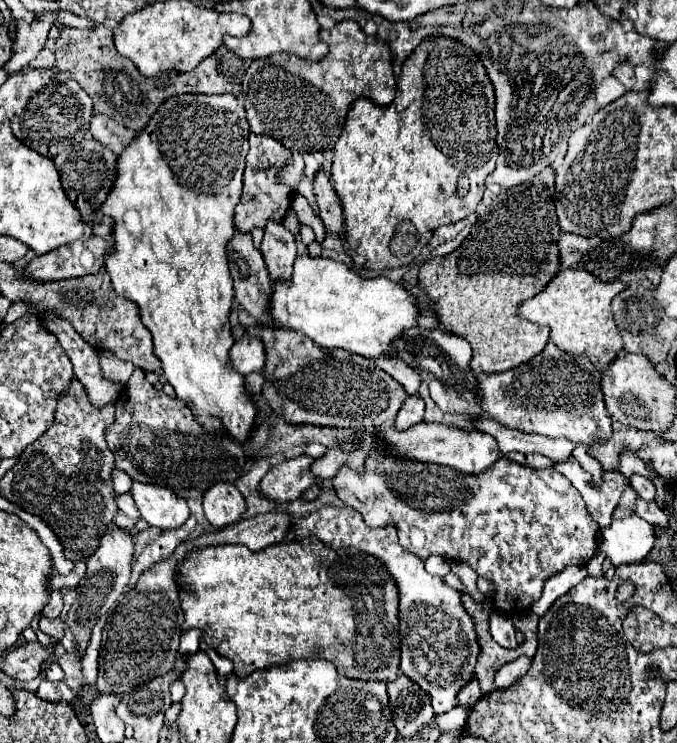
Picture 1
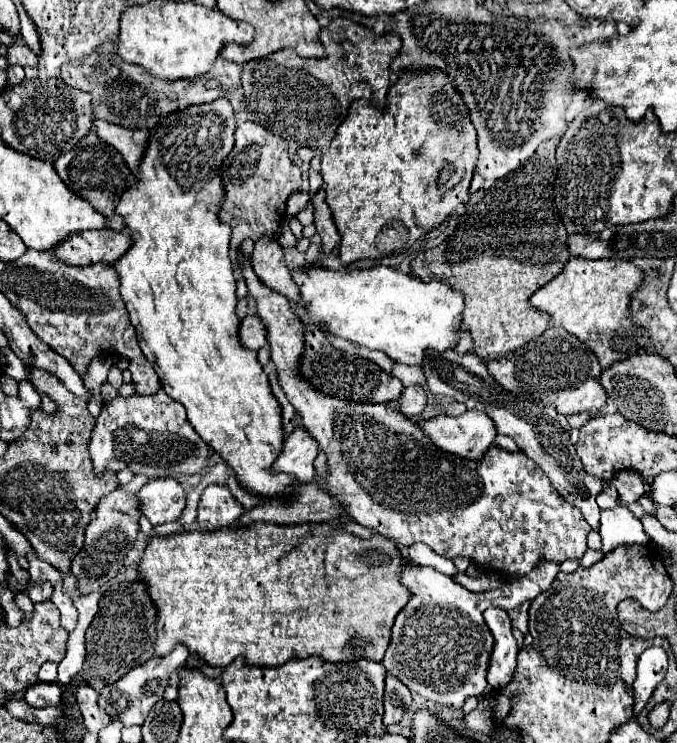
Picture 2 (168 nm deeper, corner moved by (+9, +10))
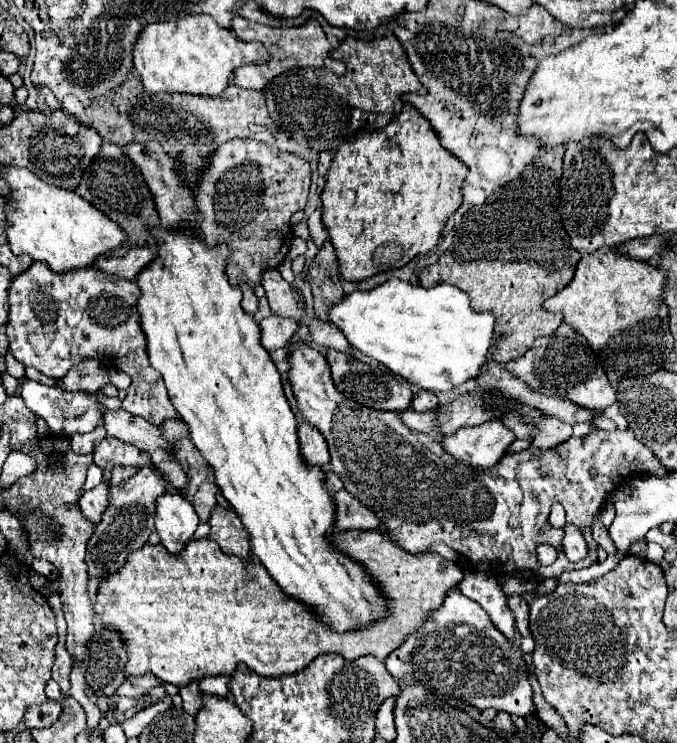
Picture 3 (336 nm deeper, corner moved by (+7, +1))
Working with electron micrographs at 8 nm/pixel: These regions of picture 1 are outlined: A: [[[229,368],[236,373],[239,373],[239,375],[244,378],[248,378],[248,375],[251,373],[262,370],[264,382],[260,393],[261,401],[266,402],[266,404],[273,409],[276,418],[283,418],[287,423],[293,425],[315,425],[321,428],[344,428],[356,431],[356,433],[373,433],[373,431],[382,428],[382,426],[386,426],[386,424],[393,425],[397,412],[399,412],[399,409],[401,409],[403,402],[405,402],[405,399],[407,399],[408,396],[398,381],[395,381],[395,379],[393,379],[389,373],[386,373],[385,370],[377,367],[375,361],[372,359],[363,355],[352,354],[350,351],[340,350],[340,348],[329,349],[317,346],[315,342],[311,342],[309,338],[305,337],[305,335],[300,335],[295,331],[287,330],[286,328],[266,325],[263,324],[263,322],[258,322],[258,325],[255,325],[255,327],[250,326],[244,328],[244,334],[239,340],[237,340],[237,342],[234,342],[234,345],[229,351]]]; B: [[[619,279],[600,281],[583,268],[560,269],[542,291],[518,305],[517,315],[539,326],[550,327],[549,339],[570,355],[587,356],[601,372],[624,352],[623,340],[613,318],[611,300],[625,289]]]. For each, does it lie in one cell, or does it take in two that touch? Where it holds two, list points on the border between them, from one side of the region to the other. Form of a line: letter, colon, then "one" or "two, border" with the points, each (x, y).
A: two, border (244, 334), (256, 336), (261, 341), (264, 350), (262, 369)
B: one

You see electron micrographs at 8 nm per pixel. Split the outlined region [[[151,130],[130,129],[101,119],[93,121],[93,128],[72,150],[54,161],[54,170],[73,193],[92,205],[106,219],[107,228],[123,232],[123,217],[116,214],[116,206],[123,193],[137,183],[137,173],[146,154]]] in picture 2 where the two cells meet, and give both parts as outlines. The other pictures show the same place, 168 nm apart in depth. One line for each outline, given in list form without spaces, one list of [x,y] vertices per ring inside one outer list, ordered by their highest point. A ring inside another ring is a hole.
[[[101,119],[93,121],[93,128],[95,128],[96,134],[102,141],[122,154],[122,158],[130,171],[137,175],[143,154],[146,154],[151,130],[130,129]]]
[[[91,128],[86,137],[72,150],[67,150],[67,153],[60,155],[53,166],[60,179],[73,193],[78,194],[104,216],[107,228],[119,232],[126,229],[123,217],[116,214],[116,206],[123,193],[137,183],[137,176],[130,171],[122,154],[98,137],[95,128]]]

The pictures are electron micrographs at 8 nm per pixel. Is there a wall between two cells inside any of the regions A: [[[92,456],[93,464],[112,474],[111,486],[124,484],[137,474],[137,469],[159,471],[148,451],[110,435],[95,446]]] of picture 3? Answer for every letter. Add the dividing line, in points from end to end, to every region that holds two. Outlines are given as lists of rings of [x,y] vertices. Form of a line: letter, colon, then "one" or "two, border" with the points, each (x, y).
A: two, border (137, 468), (133, 466), (126, 468), (117, 467), (110, 472)

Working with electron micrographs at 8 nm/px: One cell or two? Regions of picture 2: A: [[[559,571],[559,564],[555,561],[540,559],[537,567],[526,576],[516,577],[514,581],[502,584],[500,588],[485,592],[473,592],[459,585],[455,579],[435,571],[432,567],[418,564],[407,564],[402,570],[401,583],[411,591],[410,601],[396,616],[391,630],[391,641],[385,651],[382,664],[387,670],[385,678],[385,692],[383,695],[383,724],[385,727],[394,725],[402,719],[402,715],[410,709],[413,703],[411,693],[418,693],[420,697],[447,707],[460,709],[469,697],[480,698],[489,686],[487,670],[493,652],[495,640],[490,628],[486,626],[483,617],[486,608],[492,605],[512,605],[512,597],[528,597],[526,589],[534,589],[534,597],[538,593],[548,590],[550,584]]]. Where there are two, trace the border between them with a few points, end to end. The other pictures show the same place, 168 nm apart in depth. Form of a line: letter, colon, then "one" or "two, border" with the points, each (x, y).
A: two, border (387, 673), (393, 674), (411, 692)

